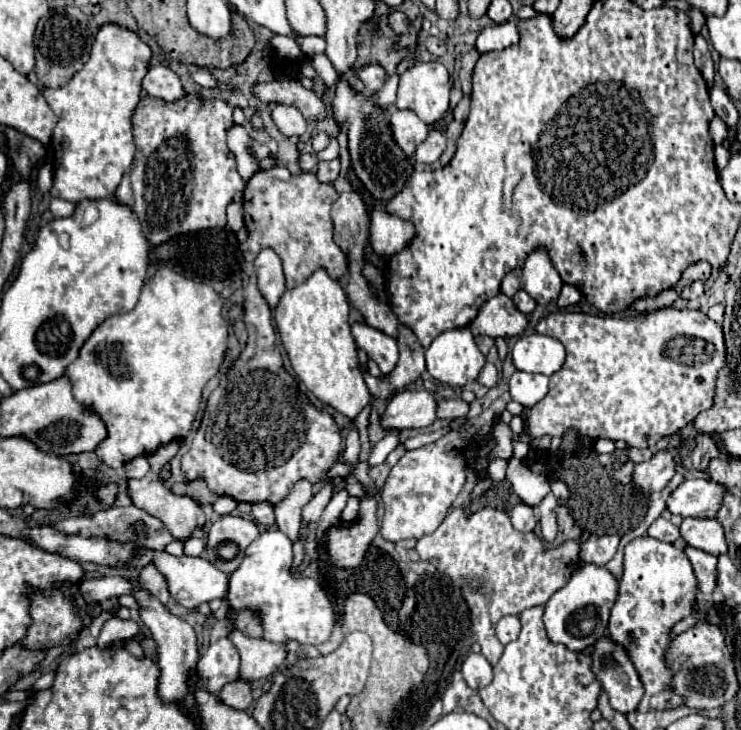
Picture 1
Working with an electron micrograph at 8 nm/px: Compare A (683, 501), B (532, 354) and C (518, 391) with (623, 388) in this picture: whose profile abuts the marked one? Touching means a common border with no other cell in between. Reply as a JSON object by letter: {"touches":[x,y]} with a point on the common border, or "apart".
{"A":"apart","B":{"touches":[561,344]},"C":{"touches":[544,396]}}

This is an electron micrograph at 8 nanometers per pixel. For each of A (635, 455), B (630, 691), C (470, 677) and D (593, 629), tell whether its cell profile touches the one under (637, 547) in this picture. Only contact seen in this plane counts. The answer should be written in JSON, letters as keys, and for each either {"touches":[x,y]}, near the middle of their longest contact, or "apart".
{"A":"apart","B":{"touches":[631,664]},"C":"apart","D":{"touches":[613,604]}}

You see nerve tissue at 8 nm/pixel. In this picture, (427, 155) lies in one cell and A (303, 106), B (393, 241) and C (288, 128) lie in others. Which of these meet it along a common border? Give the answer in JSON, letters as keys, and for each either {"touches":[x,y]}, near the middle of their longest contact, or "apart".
{"A":"apart","B":"apart","C":"apart"}

